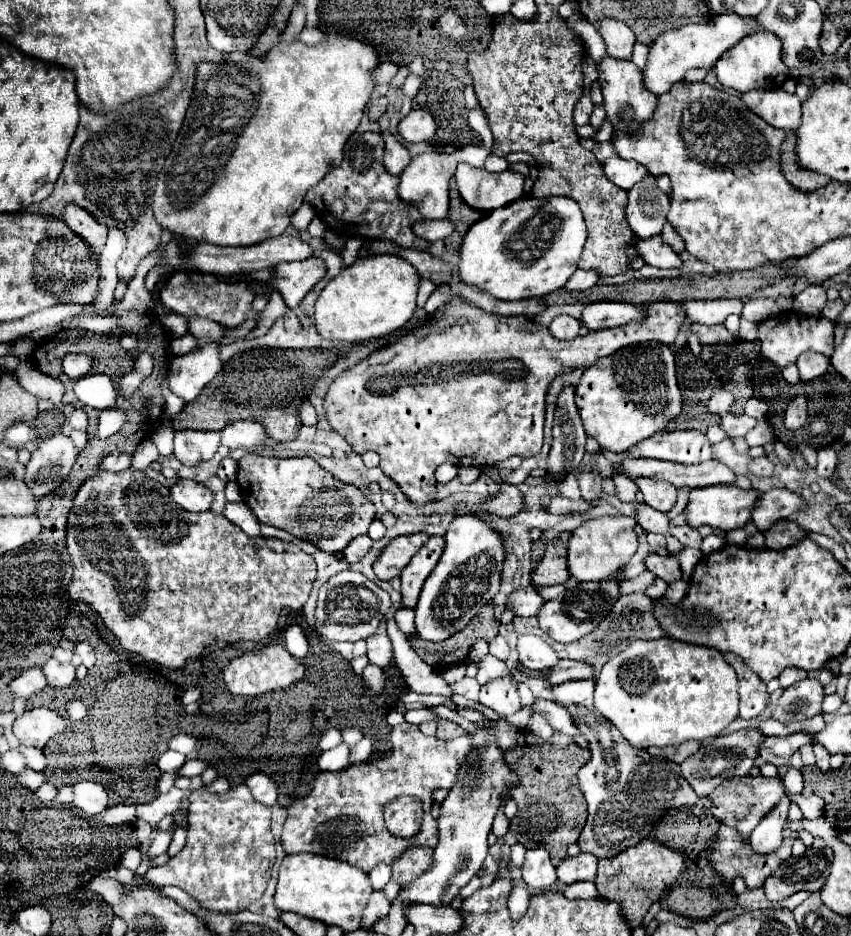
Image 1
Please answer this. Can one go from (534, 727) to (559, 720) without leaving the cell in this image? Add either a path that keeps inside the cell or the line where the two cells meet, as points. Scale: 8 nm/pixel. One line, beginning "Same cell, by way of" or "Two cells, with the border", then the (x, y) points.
Two cells, with the border (532, 716), (536, 714), (541, 714), (547, 720), (547, 723), (549, 723), (549, 725), (551, 725), (551, 727), (553, 727), (553, 729), (556, 732)

